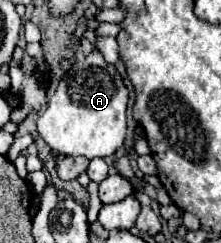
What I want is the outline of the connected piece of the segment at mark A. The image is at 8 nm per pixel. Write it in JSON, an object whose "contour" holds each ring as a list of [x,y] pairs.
{"contour":[[[97,49],[77,61],[59,81],[47,109],[37,119],[37,131],[43,141],[61,155],[109,157],[125,141],[129,91],[115,65],[107,63]]]}

